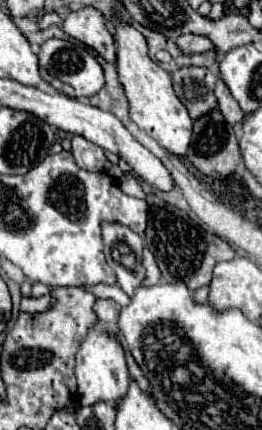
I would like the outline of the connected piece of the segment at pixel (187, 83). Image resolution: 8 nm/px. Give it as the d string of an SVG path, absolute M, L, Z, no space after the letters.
M178 68L172 72L172 82L176 96L186 106L192 120L202 118L218 106L218 100L214 96L218 76L214 76L208 68Z

